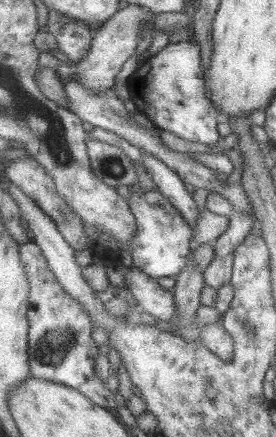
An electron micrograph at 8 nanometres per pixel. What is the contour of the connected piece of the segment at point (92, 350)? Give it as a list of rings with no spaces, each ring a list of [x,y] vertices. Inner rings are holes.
[[[34,242],[22,244],[20,254],[31,280],[28,316],[32,376],[76,388],[103,408],[114,411],[117,395],[107,388],[103,377],[99,376],[96,369],[99,345],[91,336],[96,326],[91,321],[89,311],[82,306],[82,302],[66,292],[58,281],[58,276],[50,268],[41,247]]]

